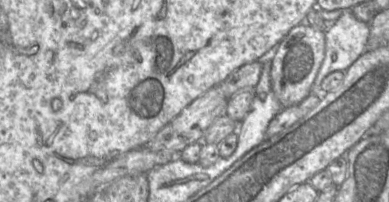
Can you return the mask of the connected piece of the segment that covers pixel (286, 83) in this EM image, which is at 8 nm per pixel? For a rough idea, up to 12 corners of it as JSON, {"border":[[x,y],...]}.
{"border":[[293,27],[269,55],[283,108],[311,92],[325,31]]}

